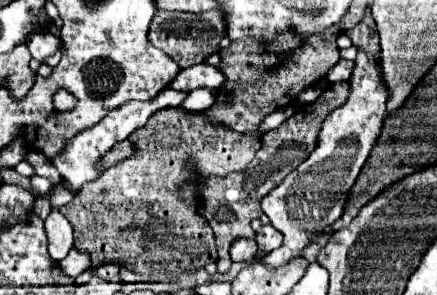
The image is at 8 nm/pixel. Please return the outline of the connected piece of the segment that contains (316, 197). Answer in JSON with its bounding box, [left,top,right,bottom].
[257,50,389,268]

